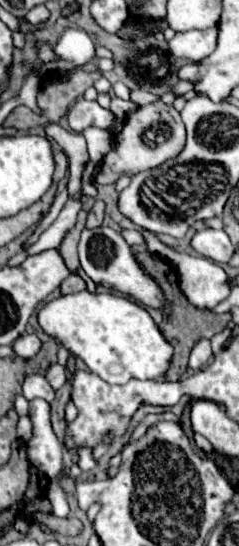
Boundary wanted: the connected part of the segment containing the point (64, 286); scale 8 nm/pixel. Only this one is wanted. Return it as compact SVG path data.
M75 272L75 274L71 274L69 278L65 278L63 282L61 282L61 294L69 294L69 292L79 292L79 290L85 290L87 286L85 286L85 280Z

